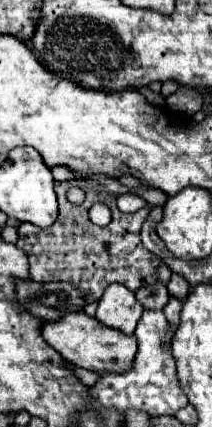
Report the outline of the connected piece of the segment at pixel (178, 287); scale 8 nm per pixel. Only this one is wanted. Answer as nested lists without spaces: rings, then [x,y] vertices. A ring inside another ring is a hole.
[[[172,274],[170,282],[168,282],[168,292],[170,292],[172,296],[176,296],[176,298],[182,300],[182,298],[188,294],[188,290],[190,290],[190,284],[186,284],[186,282],[182,280],[182,276]]]

